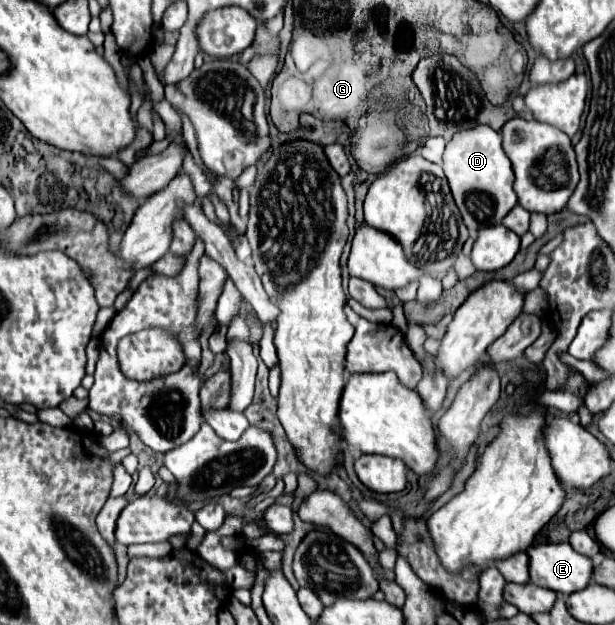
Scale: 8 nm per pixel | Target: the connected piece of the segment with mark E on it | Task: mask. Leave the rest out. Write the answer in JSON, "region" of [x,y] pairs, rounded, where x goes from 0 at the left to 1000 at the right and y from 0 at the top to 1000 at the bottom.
{"region":[[[891,869],[891,872],[865,872],[855,878],[859,894],[862,894],[862,933],[875,936],[875,939],[888,939],[898,942],[904,949],[914,952],[927,952],[933,946],[950,942],[959,930],[963,930],[963,914],[966,914],[966,901],[937,885],[924,869]]]}

